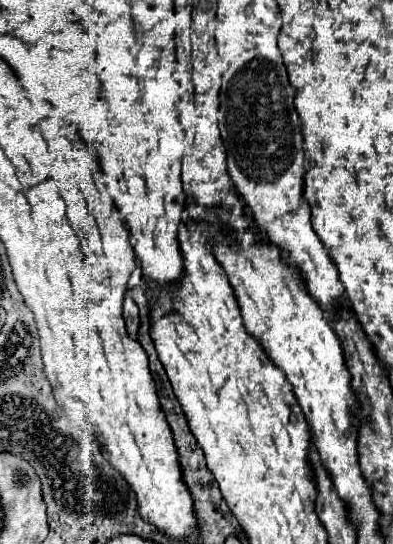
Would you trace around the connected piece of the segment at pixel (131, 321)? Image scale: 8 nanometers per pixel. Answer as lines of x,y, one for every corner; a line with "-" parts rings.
127,295
125,305
123,305
123,319
125,319
125,327
129,337
137,339
137,329
139,329
139,309
135,305
135,301

